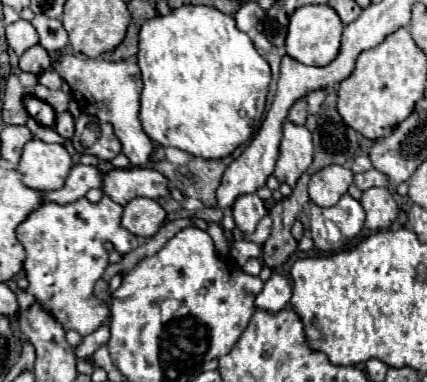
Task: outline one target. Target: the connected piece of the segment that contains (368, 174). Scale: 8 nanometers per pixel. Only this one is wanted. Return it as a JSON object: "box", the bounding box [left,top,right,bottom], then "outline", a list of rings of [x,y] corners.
{"box":[355,169,389,191],"outline":[[[369,169],[369,171],[365,171],[365,173],[357,173],[355,175],[355,185],[361,189],[361,191],[365,191],[365,189],[369,189],[369,187],[387,187],[389,185],[389,179],[385,179],[385,175],[381,175],[381,171],[377,171],[377,169]]]}

